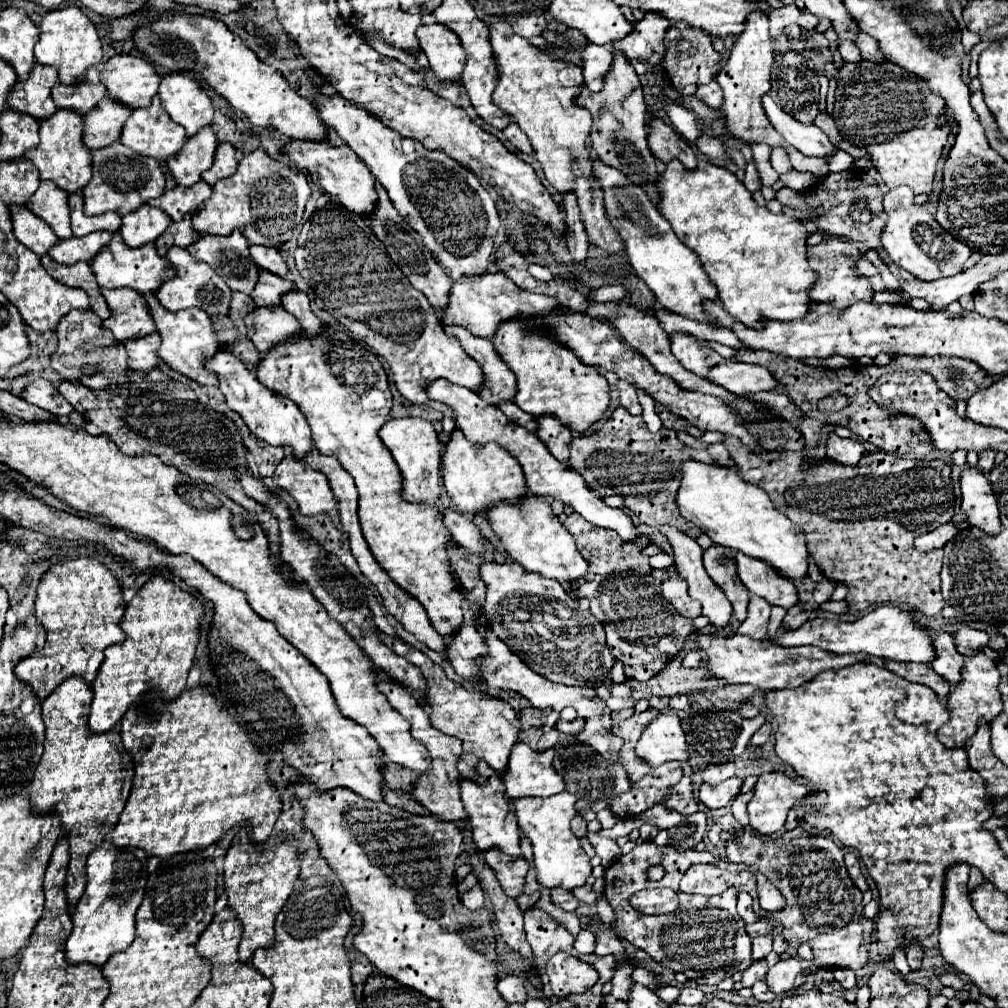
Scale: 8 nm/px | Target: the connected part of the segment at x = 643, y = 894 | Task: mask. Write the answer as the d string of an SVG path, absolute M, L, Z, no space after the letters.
M646 889L634 893L630 905L643 915L664 915L678 909L678 895L672 889Z

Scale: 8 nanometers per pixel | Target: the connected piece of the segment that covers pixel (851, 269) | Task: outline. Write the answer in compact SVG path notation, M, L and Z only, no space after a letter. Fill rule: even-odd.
M824 239L822 243L808 247L808 261L810 267L820 275L818 283L814 285L814 289L810 289L810 297L816 303L832 303L838 309L846 309L856 301L872 301L874 297L874 289L870 285L870 281L862 275L856 273L856 263L860 261L862 251L848 239Z

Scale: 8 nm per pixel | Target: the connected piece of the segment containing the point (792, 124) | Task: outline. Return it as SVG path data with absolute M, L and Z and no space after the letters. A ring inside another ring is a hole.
M770 95L764 97L764 111L770 119L770 123L774 125L774 129L792 145L796 147L800 153L804 153L806 157L830 157L836 151L836 145L832 145L826 137L826 133L822 129L818 129L816 125L802 125L800 121L794 121L794 117L790 117L788 113L784 113Z

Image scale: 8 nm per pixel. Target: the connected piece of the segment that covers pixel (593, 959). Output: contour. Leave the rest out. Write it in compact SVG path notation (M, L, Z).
M578 955L584 963L588 965L596 965L596 971L600 973L600 979L598 979L598 987L602 987L604 983L608 983L614 973L616 973L616 959L612 955L606 955L606 957L598 957L598 955Z

